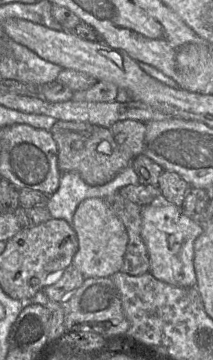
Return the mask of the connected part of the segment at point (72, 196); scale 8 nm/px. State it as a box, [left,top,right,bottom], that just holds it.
[46,165,139,227]

